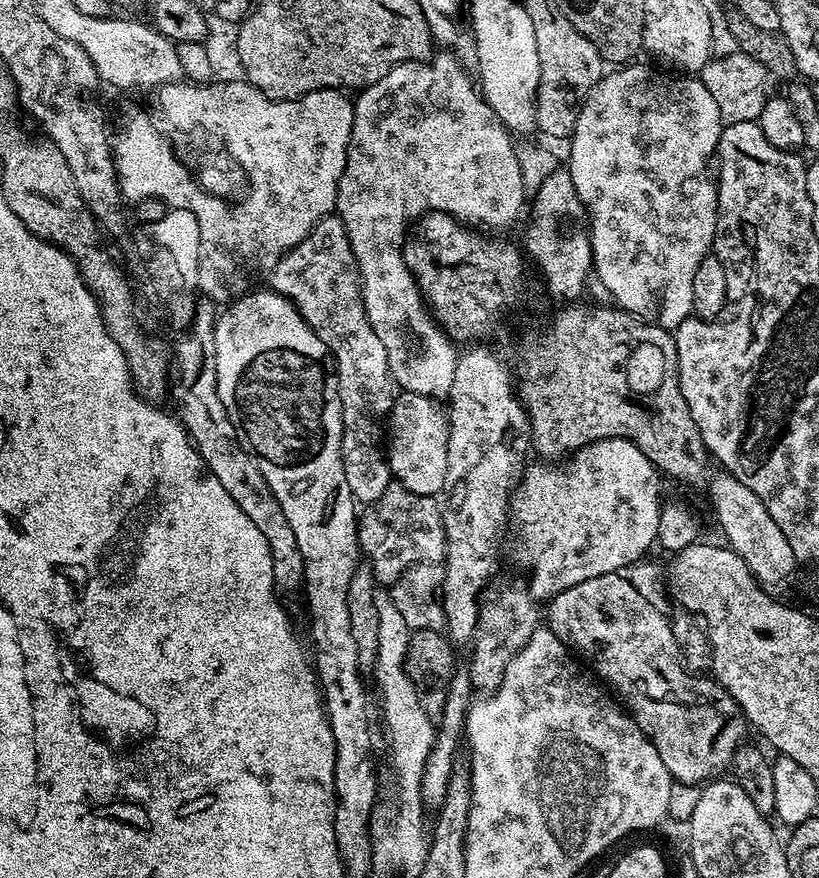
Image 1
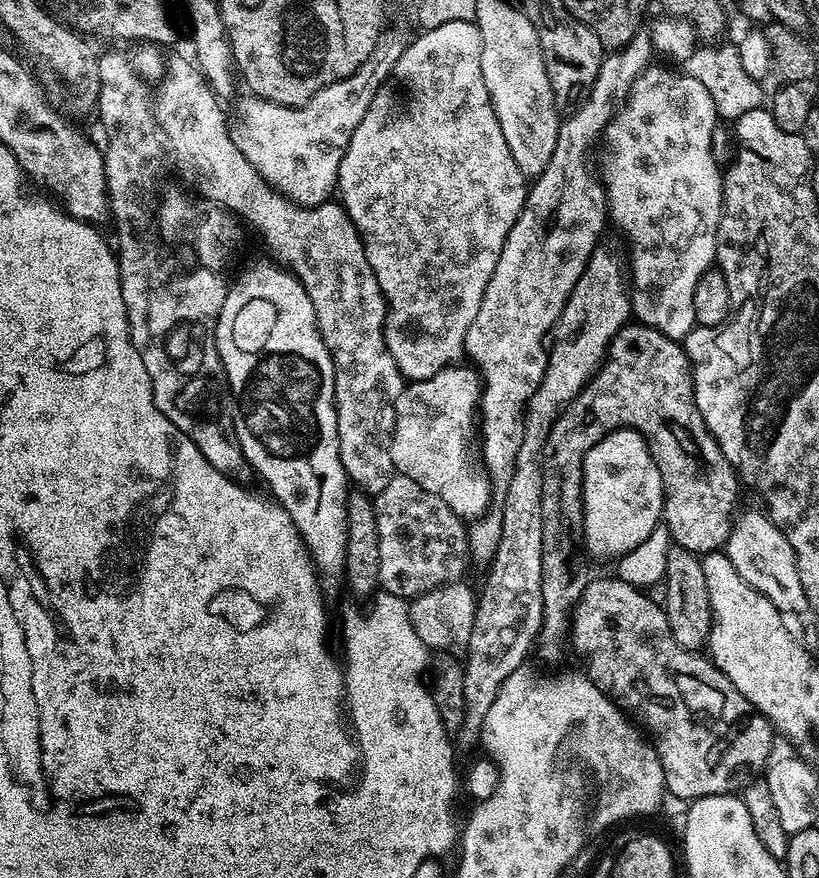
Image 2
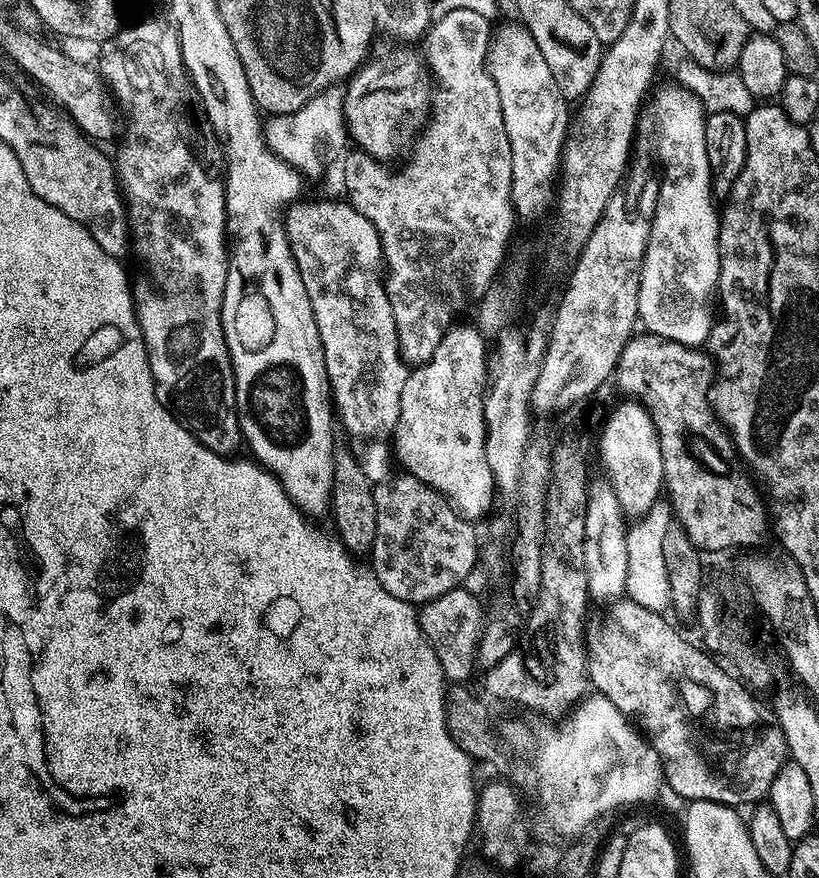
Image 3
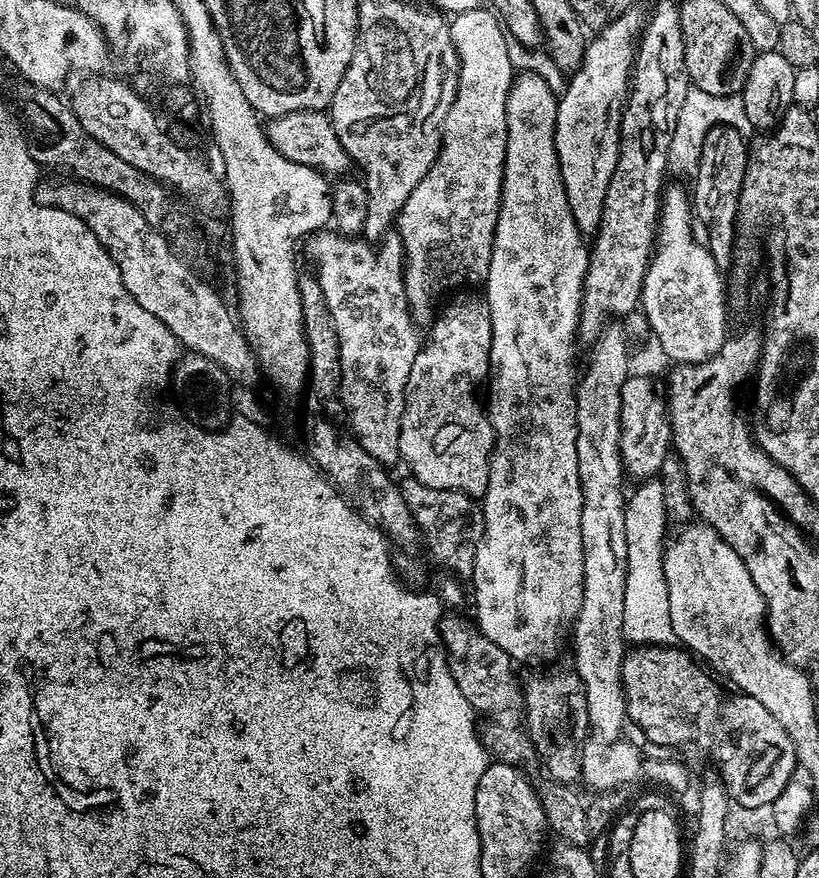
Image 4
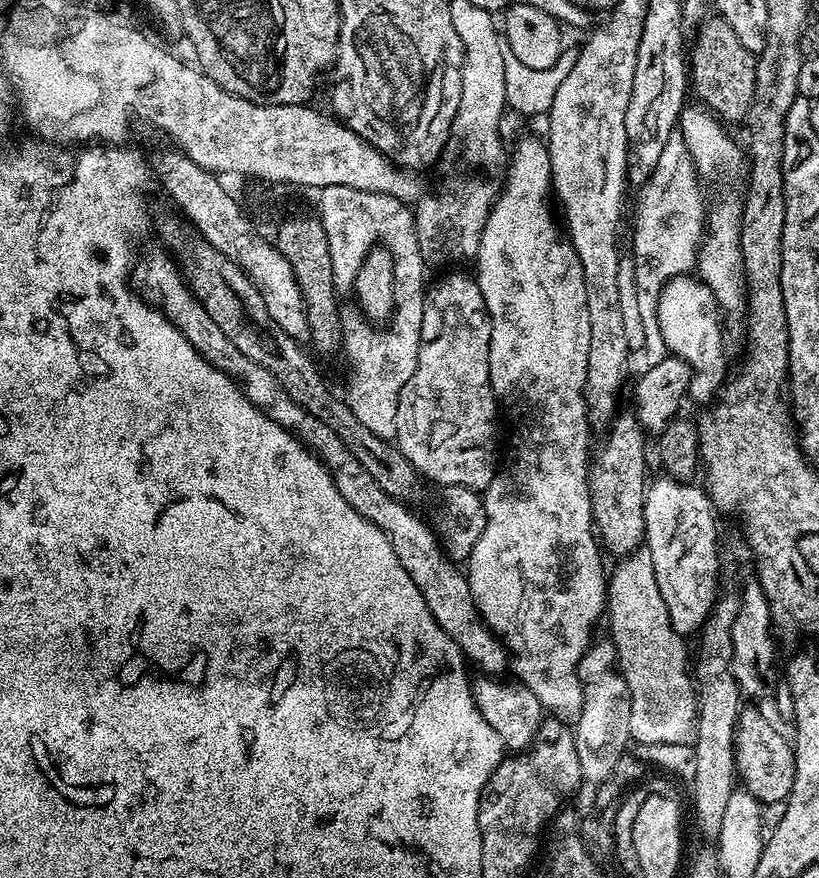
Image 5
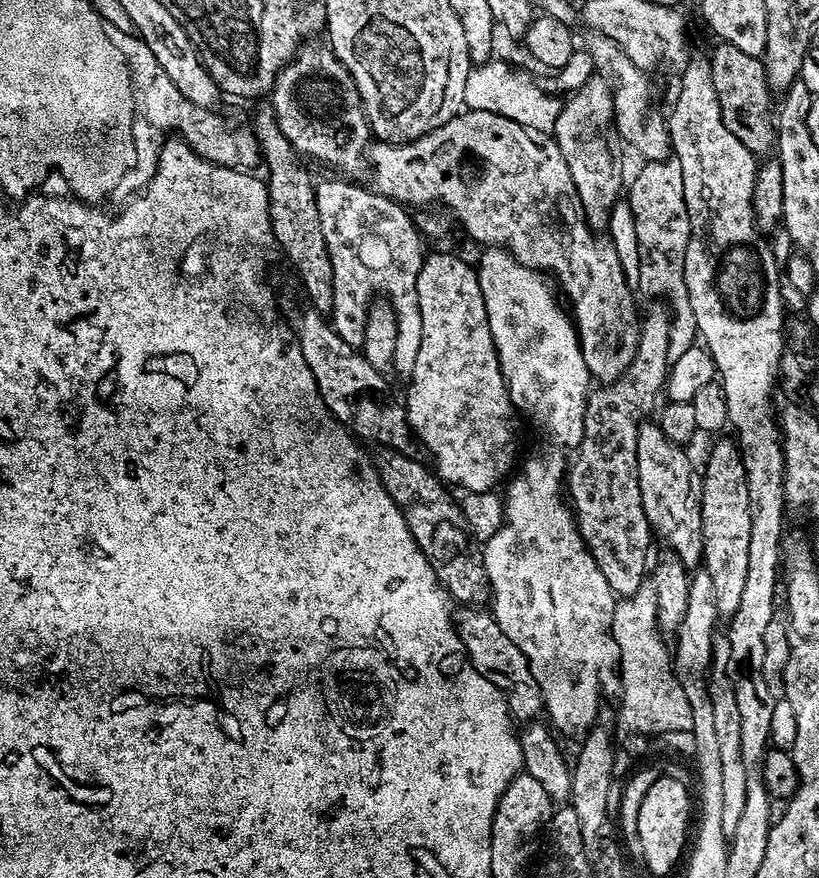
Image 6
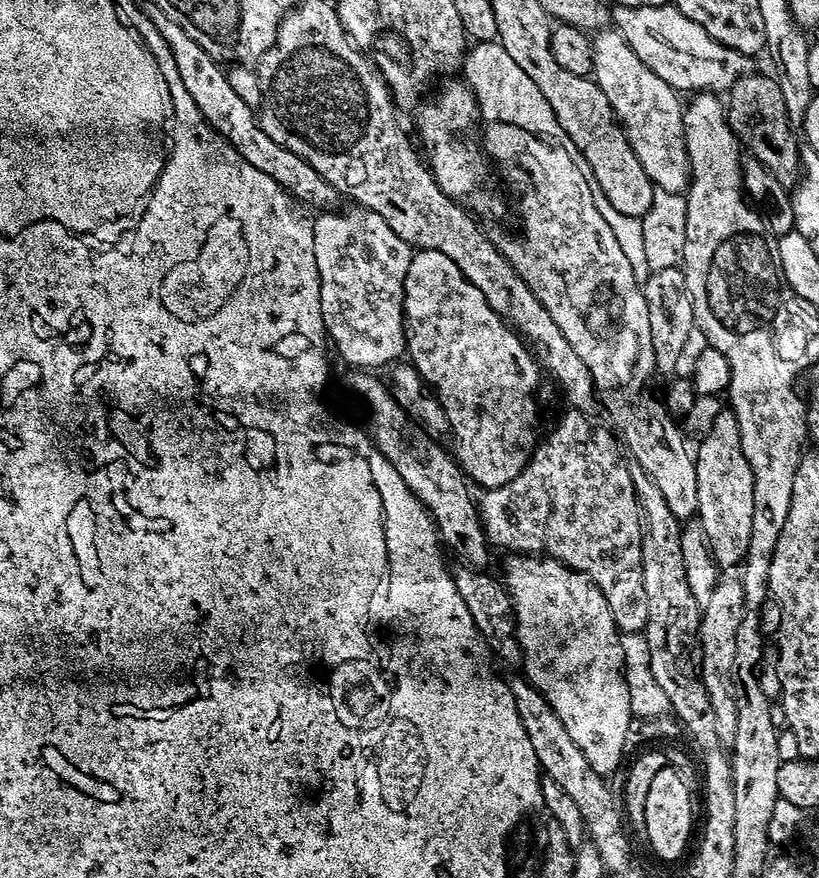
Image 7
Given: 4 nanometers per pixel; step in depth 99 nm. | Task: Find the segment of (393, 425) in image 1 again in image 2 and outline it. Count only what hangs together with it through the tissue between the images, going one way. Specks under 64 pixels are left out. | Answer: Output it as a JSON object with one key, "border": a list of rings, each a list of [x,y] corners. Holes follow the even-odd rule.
{"border":[[[449,366],[438,370],[425,380],[413,380],[402,390],[396,403],[396,421],[392,431],[392,466],[399,475],[418,482],[422,490],[430,490],[430,494],[438,494],[450,510],[465,522],[471,522],[489,511],[488,502],[494,498],[494,489],[488,473],[479,463],[472,461],[472,452],[468,449],[468,435],[473,435],[474,421],[480,407],[482,381],[475,367],[460,368]]]}

